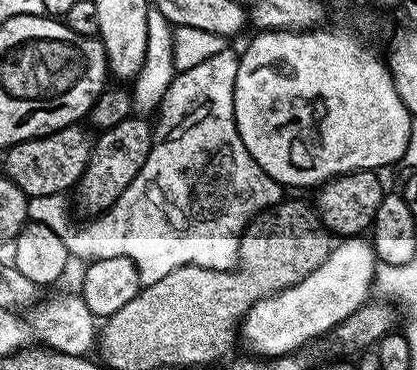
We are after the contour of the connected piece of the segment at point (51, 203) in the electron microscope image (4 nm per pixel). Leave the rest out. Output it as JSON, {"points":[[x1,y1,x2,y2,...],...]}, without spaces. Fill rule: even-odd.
{"points":[[226,49,207,57,200,65,178,71,155,115,153,147,138,176,119,196,117,203,104,213,90,218,86,227,69,231,65,216,65,199,60,195,29,200,29,218,34,223,55,229,65,240,74,260,92,261,103,257,127,257,139,269,142,284,148,285,167,277,171,269,195,265,203,269,232,271,237,266,241,236,261,211,276,207,283,198,283,188,247,153,235,121,235,77,238,52]]}

